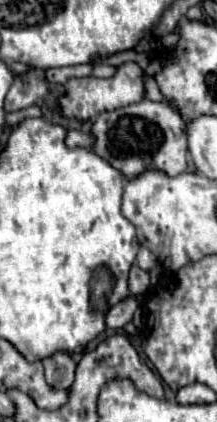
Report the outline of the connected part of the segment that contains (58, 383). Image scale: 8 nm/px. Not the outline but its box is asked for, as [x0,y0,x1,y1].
[43,352,77,388]

